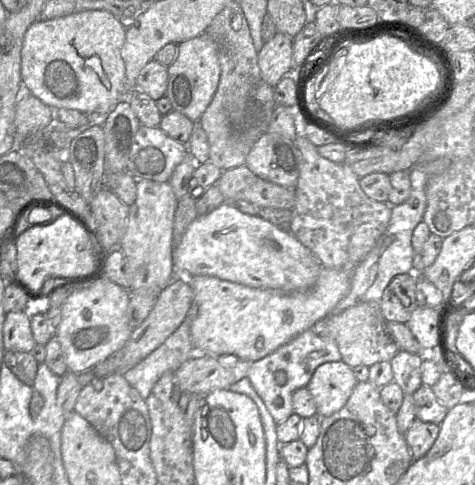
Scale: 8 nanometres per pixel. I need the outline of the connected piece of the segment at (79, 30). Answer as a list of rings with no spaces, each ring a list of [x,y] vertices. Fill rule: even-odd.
[[[86,10],[50,20],[38,19],[27,30],[21,51],[22,91],[32,94],[54,111],[74,109],[83,114],[106,115],[125,94],[125,64],[122,47],[126,28],[109,11]]]

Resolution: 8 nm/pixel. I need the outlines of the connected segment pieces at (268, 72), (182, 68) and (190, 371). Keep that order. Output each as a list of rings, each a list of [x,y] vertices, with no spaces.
[[[278,32],[258,53],[261,79],[272,87],[286,75],[292,74],[293,37]]]
[[[206,33],[178,44],[175,60],[167,67],[168,86],[166,97],[173,110],[198,122],[210,104],[219,84],[221,68],[214,40]]]
[[[232,354],[194,355],[174,372],[174,386],[191,395],[206,395],[216,389],[228,389],[247,377],[253,362]]]

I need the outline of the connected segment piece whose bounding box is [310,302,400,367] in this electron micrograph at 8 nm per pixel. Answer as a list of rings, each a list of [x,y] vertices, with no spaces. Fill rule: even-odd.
[[[377,302],[361,303],[337,315],[329,315],[310,329],[321,339],[333,339],[341,354],[341,361],[350,367],[370,367],[377,362],[390,362],[400,350],[386,330],[386,320]]]

